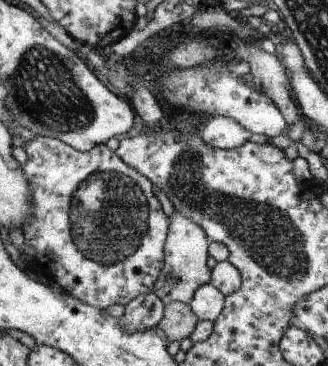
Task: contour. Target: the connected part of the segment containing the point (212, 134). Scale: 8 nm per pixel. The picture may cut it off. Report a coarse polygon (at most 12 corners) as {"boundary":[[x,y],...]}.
{"boundary":[[223,115],[205,121],[199,137],[223,150],[242,147],[251,135]]}

